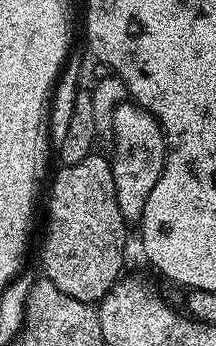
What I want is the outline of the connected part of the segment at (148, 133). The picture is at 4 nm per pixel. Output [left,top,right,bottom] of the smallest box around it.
[112,103,166,222]

